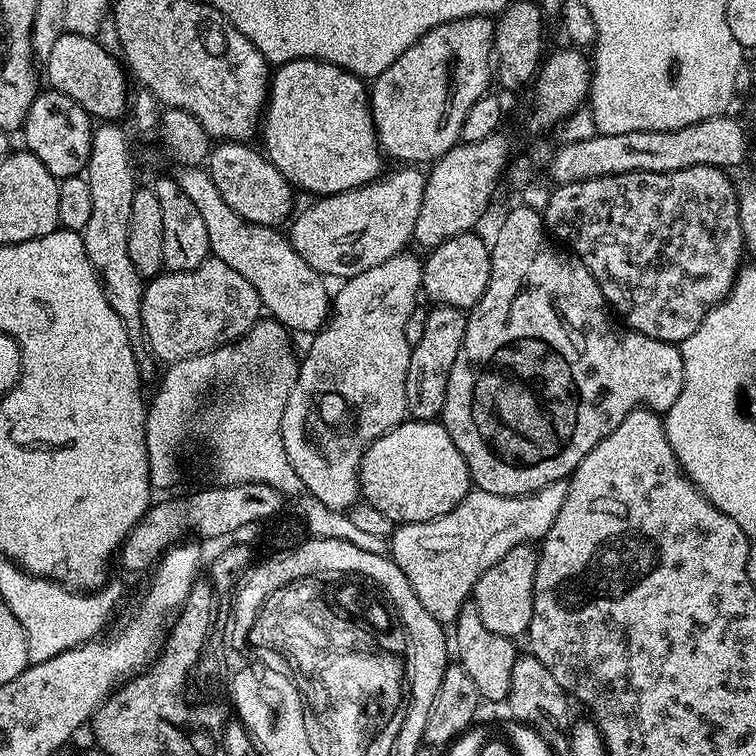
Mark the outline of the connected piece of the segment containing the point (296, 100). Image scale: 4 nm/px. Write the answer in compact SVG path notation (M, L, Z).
M291 60L271 73L268 100L262 115L262 136L263 132L262 151L268 161L287 178L289 184L313 192L311 195L316 198L361 188L380 179L385 171L386 157L376 141L370 92L365 81L324 60Z

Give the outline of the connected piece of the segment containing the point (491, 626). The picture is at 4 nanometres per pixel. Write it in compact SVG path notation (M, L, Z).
M532 544L514 546L506 558L494 562L482 578L474 586L470 597L471 603L478 606L478 614L482 618L486 630L494 634L502 634L509 638L523 637L531 624L534 614L535 568L538 552Z

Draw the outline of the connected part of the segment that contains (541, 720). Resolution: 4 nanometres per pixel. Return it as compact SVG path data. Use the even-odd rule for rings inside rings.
M531 654L517 655L514 674L510 674L510 690L506 707L512 711L510 716L513 721L520 721L521 724L536 729L556 754L564 754L568 751L570 739L568 704L570 705L568 693L562 690L562 686L558 686L558 682L554 682L553 675L542 666L538 658Z

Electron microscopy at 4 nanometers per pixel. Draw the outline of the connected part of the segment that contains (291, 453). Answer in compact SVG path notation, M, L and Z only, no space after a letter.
M403 250L394 254L394 258L386 258L378 266L370 266L370 270L362 270L362 274L349 276L343 281L340 289L335 289L334 299L330 304L330 315L323 328L311 337L312 345L308 348L304 360L299 361L296 381L292 389L288 391L288 401L282 410L282 442L286 450L286 458L290 458L290 466L294 466L294 474L298 474L303 491L309 497L317 499L323 505L332 507L334 511L344 512L357 503L360 496L360 462L364 458L364 449L371 446L382 434L386 434L391 428L396 428L404 423L408 416L406 406L406 370L410 370L410 354L412 344L406 342L406 322L410 322L410 314L418 306L416 295L421 295L420 273L422 271L421 257L416 257L411 250Z

